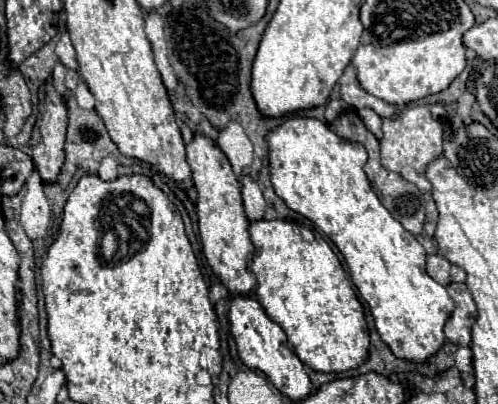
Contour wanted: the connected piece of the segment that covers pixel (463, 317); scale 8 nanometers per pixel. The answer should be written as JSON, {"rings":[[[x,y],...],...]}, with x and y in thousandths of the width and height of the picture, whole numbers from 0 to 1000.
{"rings":[[[904,700],[900,710],[904,735],[912,740],[912,770],[896,790],[892,829],[900,844],[916,854],[940,854],[944,849],[944,814],[956,790],[956,755],[948,740],[948,725],[940,720],[936,700]]]}

